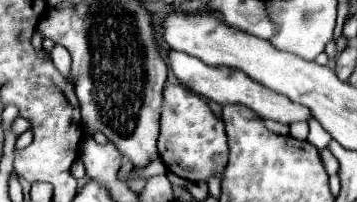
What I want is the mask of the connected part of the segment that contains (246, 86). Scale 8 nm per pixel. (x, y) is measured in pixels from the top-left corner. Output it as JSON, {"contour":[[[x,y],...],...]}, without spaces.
{"contour":[[[175,50],[169,52],[167,64],[175,72],[177,80],[183,86],[187,86],[191,92],[201,94],[201,96],[205,96],[205,98],[209,98],[217,104],[243,104],[243,106],[251,108],[253,112],[257,112],[261,118],[271,118],[271,120],[277,120],[277,122],[283,122],[283,124],[291,124],[291,122],[297,122],[297,120],[309,120],[309,116],[311,116],[311,112],[305,106],[291,102],[283,94],[275,94],[273,90],[261,86],[259,82],[253,82],[241,70],[233,70],[233,68],[227,68],[227,66],[219,66],[219,68],[207,66],[199,58],[193,58],[189,54],[175,52]]]}

